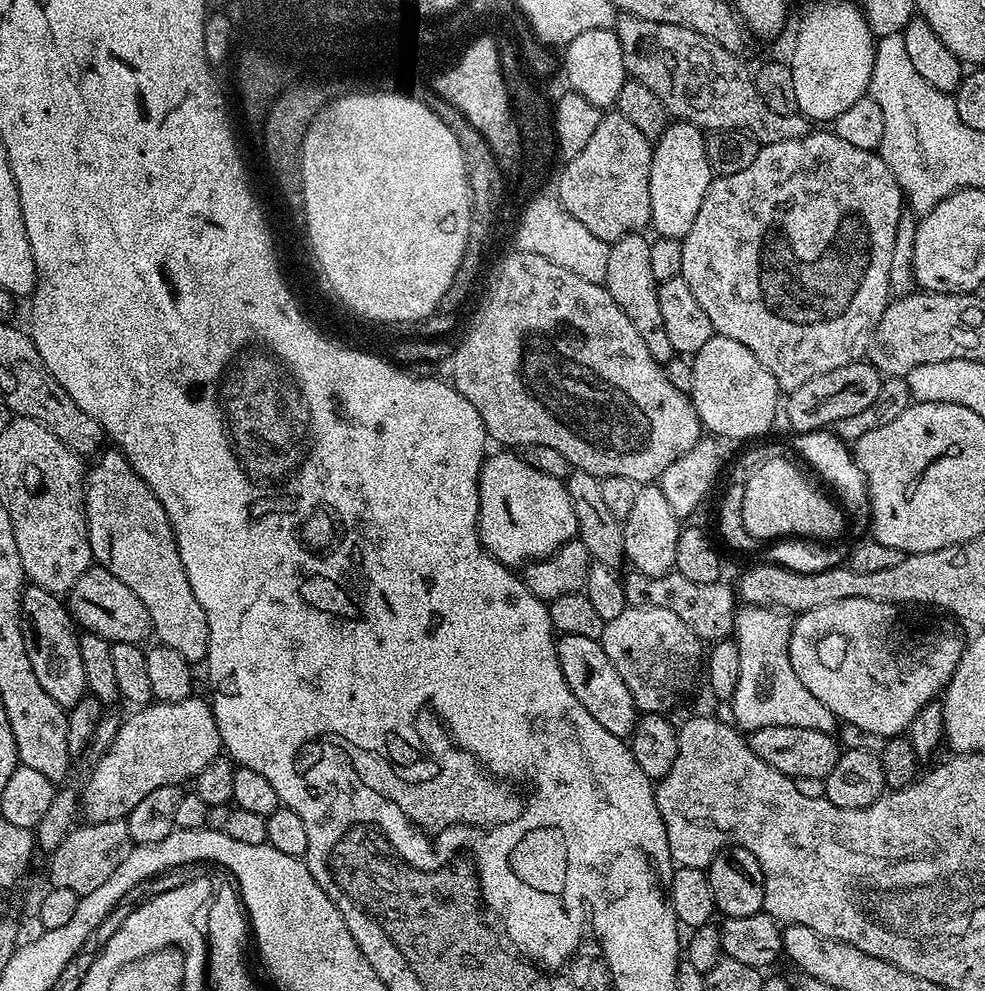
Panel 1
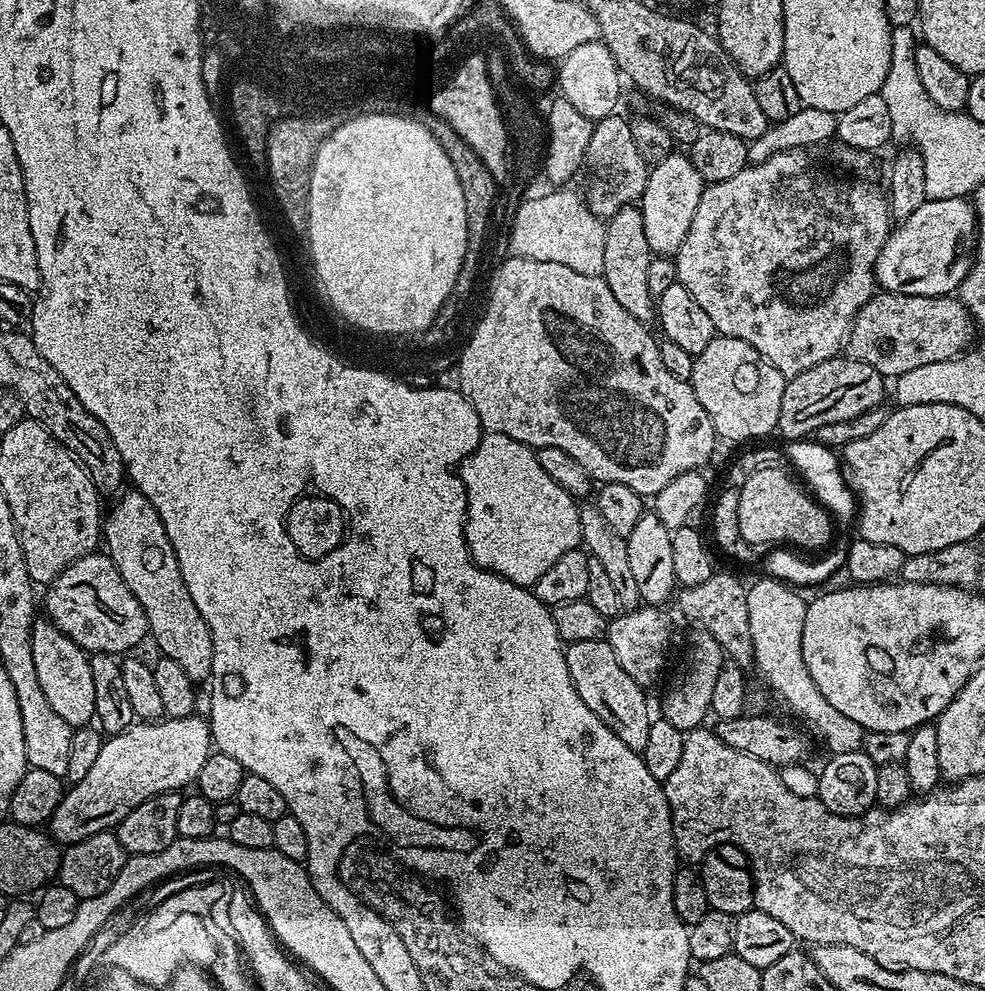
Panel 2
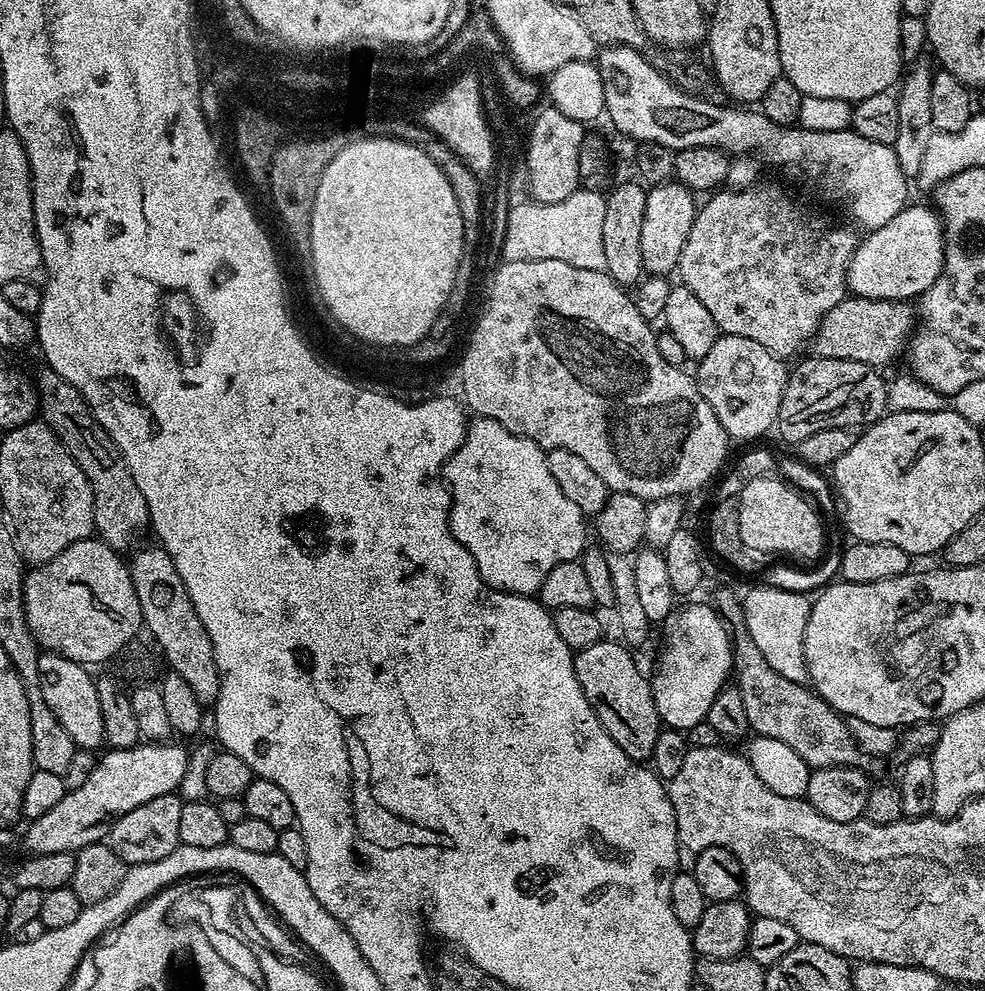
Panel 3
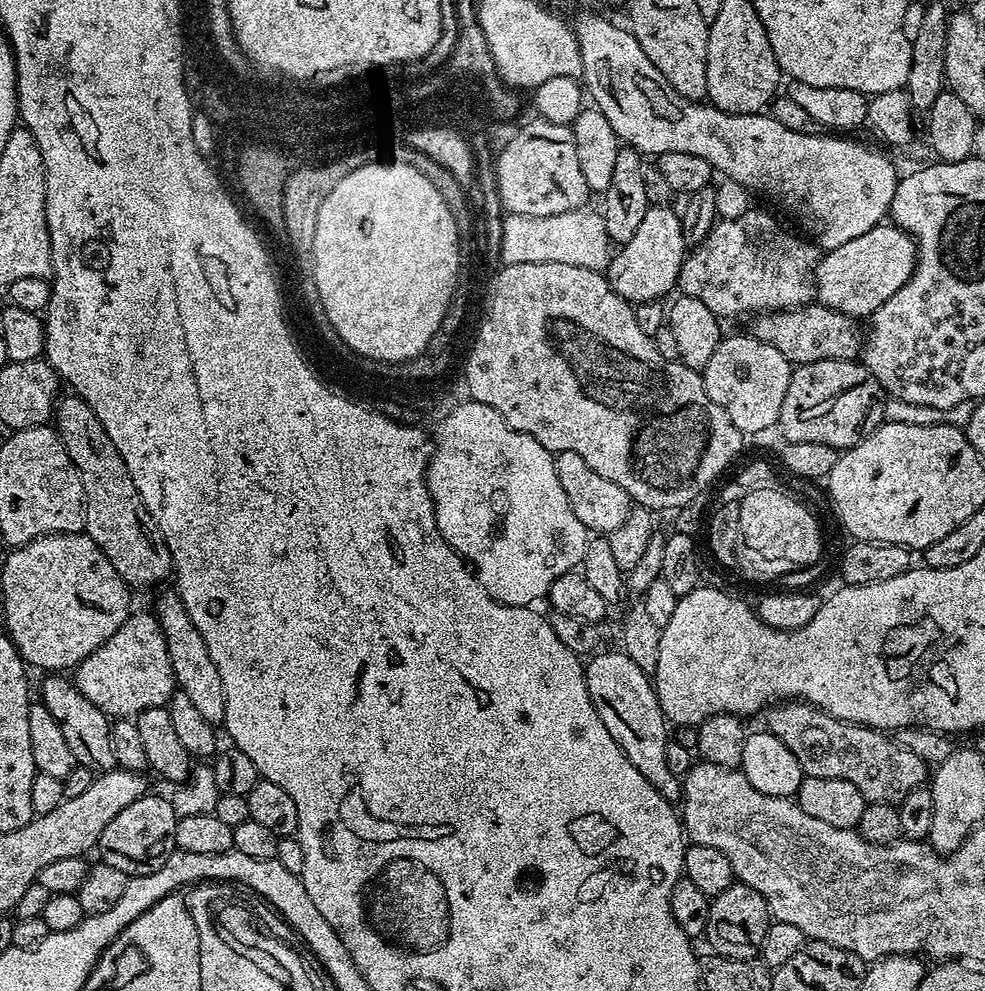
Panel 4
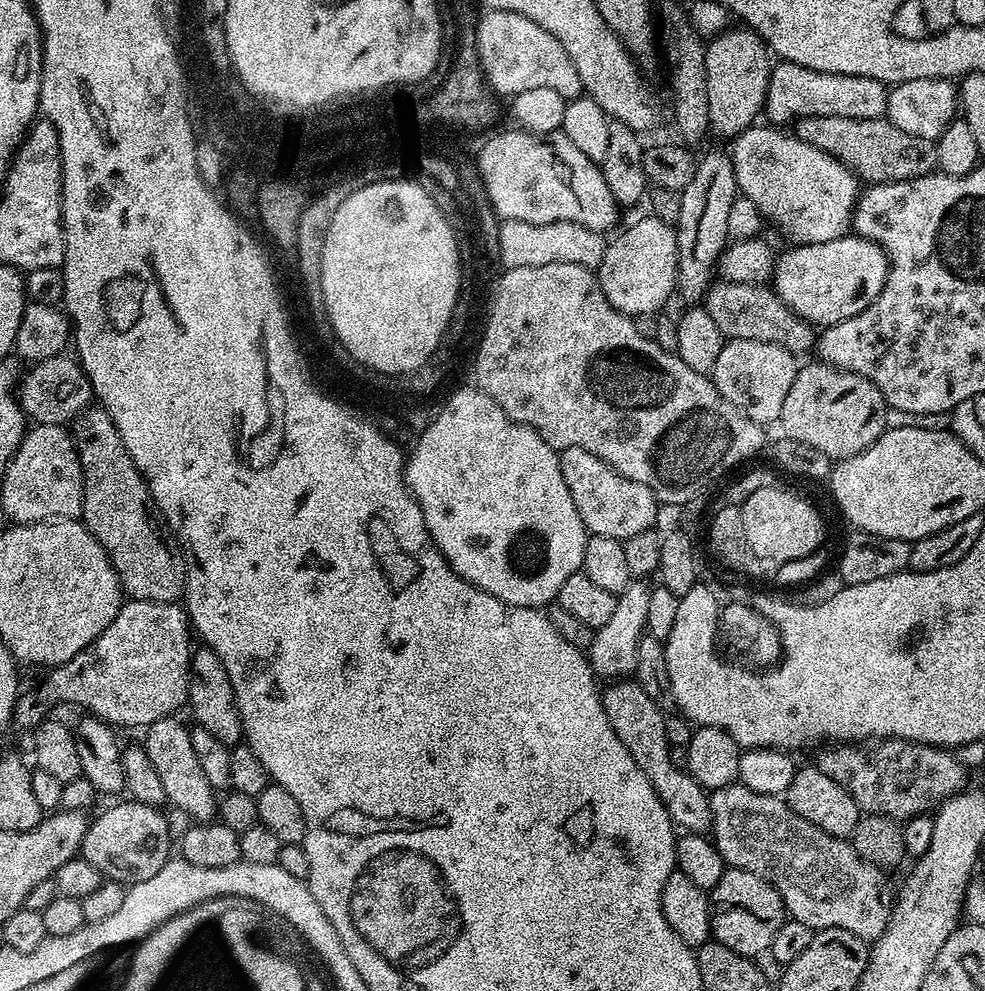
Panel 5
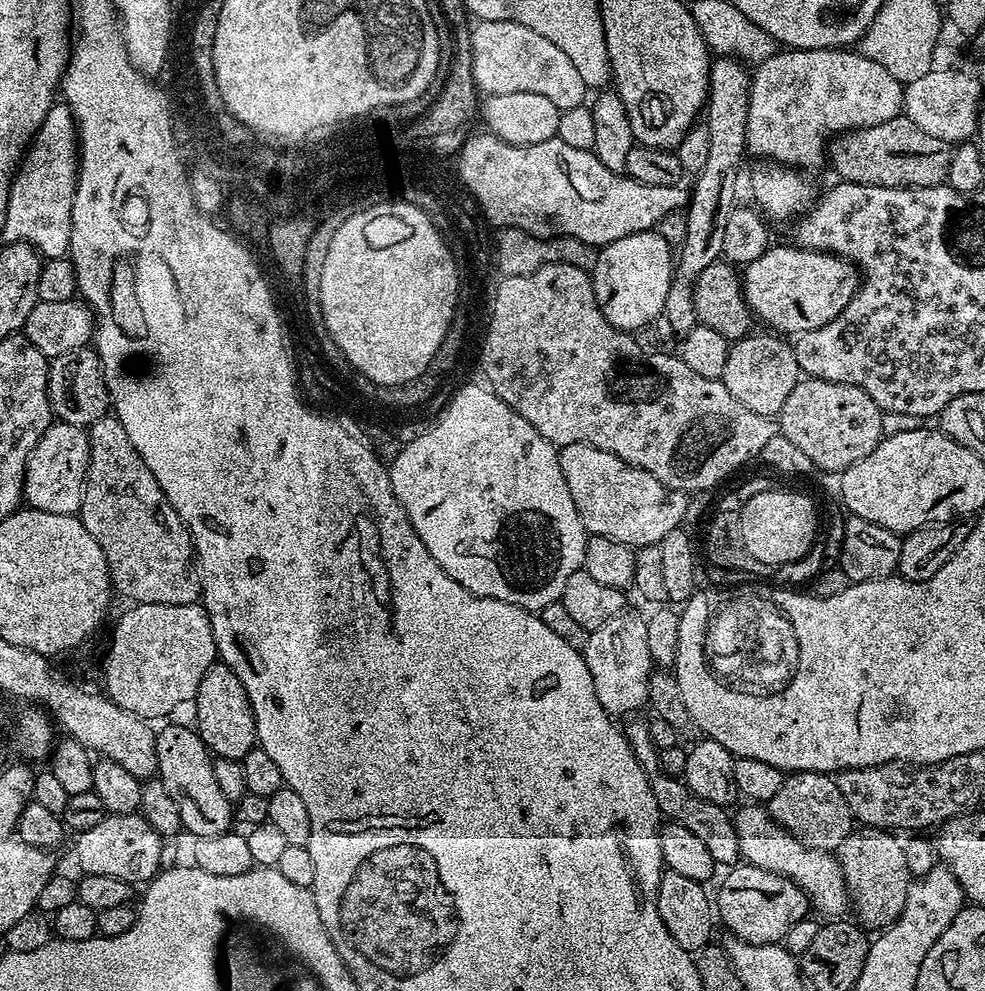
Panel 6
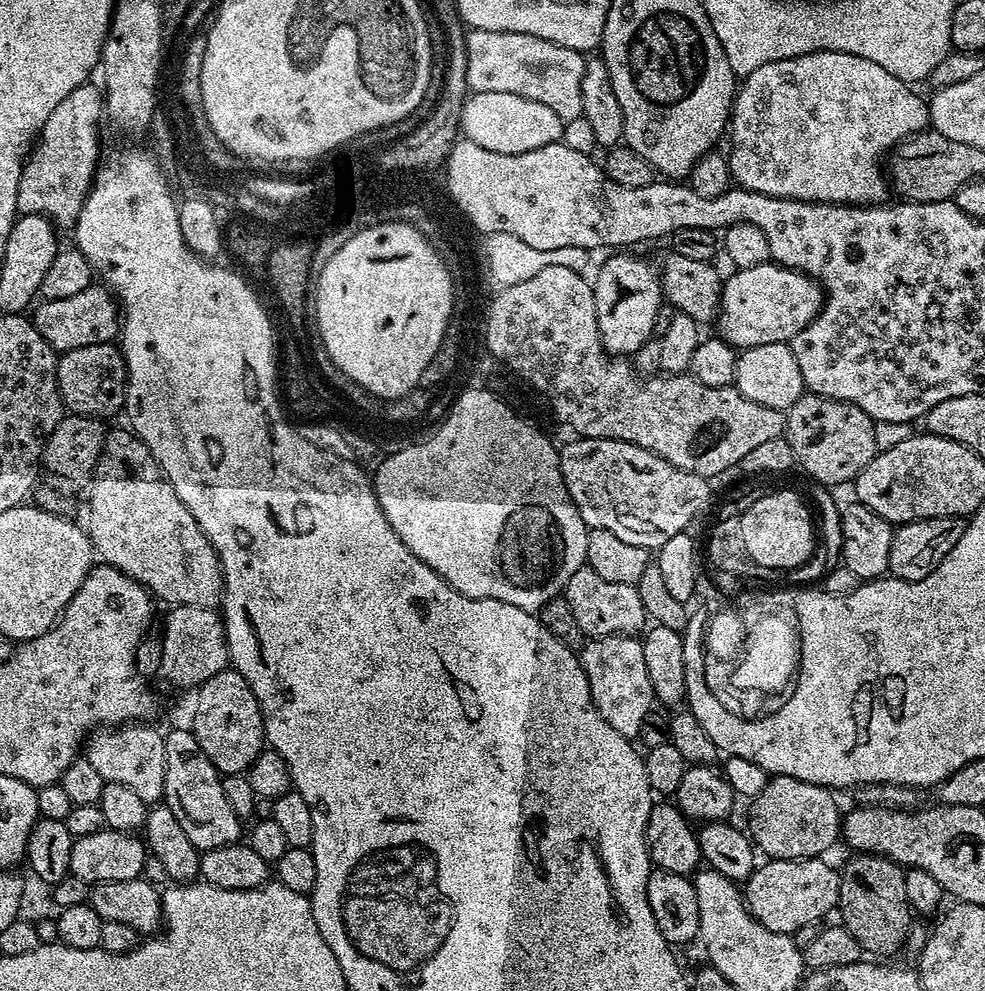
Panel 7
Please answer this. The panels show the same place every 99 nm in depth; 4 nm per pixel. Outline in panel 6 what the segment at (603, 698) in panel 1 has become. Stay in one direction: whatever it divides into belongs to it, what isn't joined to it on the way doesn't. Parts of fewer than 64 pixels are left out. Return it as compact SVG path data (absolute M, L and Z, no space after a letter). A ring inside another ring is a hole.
M640 718L629 719L625 723L629 724L623 725L622 731L625 738L628 739L630 750L634 750L634 758L638 758L638 762L644 768L644 773L652 781L654 802L658 802L658 810L661 817L673 824L686 826L686 830L690 830L690 834L695 834L703 845L706 846L707 852L710 853L710 858L717 866L735 865L740 860L740 851L736 845L734 820L730 815L729 809L723 804L711 804L702 798L698 798L686 787L683 779L667 776L660 769L660 754L650 738L648 720L644 718L642 720L636 719Z

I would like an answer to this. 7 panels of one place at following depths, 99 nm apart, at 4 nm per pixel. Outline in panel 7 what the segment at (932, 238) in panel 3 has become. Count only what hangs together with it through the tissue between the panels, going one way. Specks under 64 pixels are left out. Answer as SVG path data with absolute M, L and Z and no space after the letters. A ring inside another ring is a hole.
M766 263L758 266L750 266L749 268L737 268L731 273L733 276L723 281L720 290L720 310L716 313L714 328L717 328L719 339L725 340L737 350L745 348L753 348L754 346L766 346L767 344L788 344L794 338L794 334L798 334L801 330L813 320L820 312L820 307L824 305L824 294L819 284L812 279L811 276L804 275L803 272L795 272L793 268L783 268L781 264Z

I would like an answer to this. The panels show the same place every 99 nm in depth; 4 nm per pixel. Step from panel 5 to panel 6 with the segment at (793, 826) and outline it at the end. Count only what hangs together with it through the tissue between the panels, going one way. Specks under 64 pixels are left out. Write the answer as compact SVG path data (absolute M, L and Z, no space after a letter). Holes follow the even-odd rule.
M748 802L743 806L745 808L737 807L737 812L734 812L734 831L740 860L793 880L808 895L809 905L815 911L817 908L824 918L843 917L850 901L839 859L833 853L814 850L798 842L768 815L767 807L756 802Z

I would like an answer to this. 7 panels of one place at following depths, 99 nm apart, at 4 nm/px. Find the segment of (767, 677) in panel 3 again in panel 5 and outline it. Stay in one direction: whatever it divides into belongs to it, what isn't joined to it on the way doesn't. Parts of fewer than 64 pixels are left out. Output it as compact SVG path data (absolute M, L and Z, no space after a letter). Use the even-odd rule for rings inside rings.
M880 738L875 742L832 742L821 747L814 760L814 767L822 770L826 778L834 778L854 798L861 813L869 816L889 816L897 822L903 822L915 816L927 816L935 813L940 805L951 796L958 795L969 787L969 769L947 748L931 744L916 744L913 740L894 740Z

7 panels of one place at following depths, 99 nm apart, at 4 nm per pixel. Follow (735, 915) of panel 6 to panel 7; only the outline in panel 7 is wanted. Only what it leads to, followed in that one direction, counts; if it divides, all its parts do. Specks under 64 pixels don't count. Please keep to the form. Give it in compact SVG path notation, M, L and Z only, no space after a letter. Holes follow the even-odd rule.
M765 859L743 885L744 903L749 914L766 930L794 934L802 926L823 921L828 911L840 902L840 872L827 864L827 859Z

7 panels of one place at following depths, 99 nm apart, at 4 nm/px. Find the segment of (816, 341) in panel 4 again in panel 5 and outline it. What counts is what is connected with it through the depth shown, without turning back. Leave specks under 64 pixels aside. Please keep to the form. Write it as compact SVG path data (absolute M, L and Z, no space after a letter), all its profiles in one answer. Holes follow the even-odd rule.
M721 279L709 287L702 306L714 318L718 330L728 340L753 340L782 346L793 354L813 351L817 329L780 301L771 287Z

